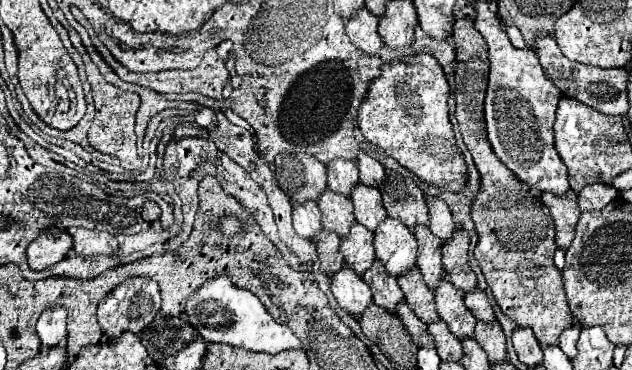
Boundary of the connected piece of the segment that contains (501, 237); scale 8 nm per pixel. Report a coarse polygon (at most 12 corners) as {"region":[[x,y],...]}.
{"region":[[452,27],[456,119],[480,171],[474,257],[502,313],[574,325],[548,207],[486,137],[488,47]]}

